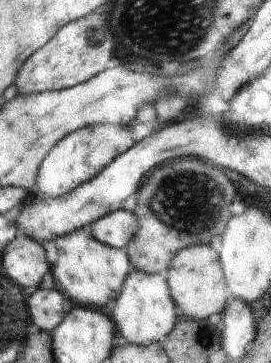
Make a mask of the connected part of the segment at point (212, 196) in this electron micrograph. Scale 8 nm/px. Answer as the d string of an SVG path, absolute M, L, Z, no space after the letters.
M204 160L168 162L166 166L158 166L152 172L154 174L149 175L150 182L145 182L138 191L135 212L141 220L141 232L138 233L138 238L134 238L129 244L128 252L136 268L146 270L148 274L166 274L168 270L172 270L174 257L182 250L198 242L208 242L226 232L226 226L232 218L232 204L238 196L238 188L222 168L216 168Z

